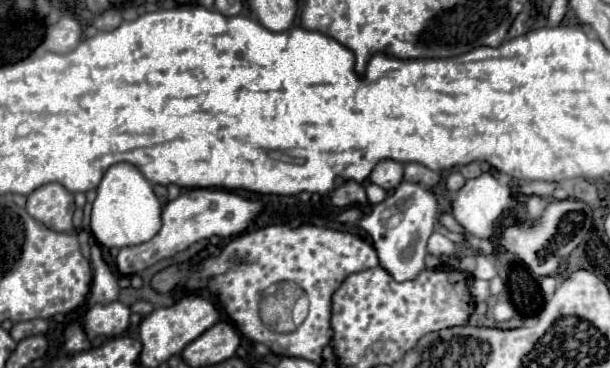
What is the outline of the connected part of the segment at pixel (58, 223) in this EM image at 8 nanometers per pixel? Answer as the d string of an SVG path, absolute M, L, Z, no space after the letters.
M45 184L37 188L31 196L27 196L25 210L37 222L55 232L73 230L73 212L75 212L73 194L65 190L61 184Z

